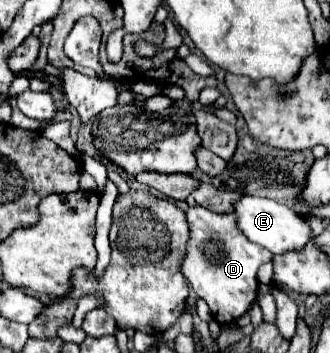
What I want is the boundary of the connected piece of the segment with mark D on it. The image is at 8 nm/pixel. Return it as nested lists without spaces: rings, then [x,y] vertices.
[[[190,207],[186,211],[190,225],[190,241],[186,249],[186,261],[182,273],[188,279],[190,287],[204,299],[218,323],[232,323],[242,317],[250,305],[256,301],[258,279],[256,271],[262,263],[272,259],[268,249],[248,241],[236,227],[234,215],[218,215],[204,207]]]

